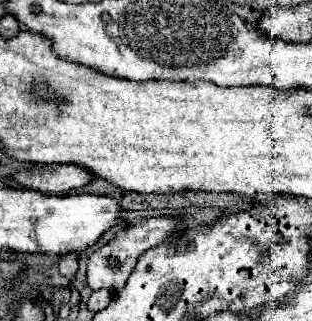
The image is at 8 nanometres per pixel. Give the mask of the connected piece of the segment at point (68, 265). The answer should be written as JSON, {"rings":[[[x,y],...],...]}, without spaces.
{"rings":[[[67,253],[67,255],[59,257],[59,271],[61,271],[61,275],[69,277],[71,285],[73,285],[75,275],[77,275],[77,265],[79,265],[77,263],[77,253]]]}

